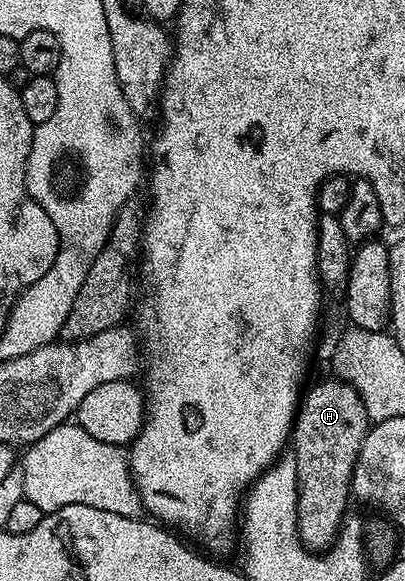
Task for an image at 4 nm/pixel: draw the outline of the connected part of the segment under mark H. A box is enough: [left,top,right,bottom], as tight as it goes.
[291,379,371,550]

